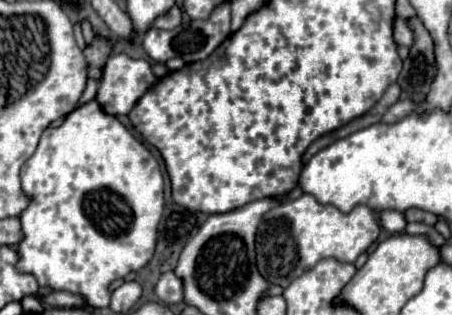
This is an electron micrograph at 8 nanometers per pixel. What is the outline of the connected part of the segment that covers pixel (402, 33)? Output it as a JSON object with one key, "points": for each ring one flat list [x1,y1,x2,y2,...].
{"points":[[407,17,395,19,395,41,405,47,413,47,413,31,407,25]]}

